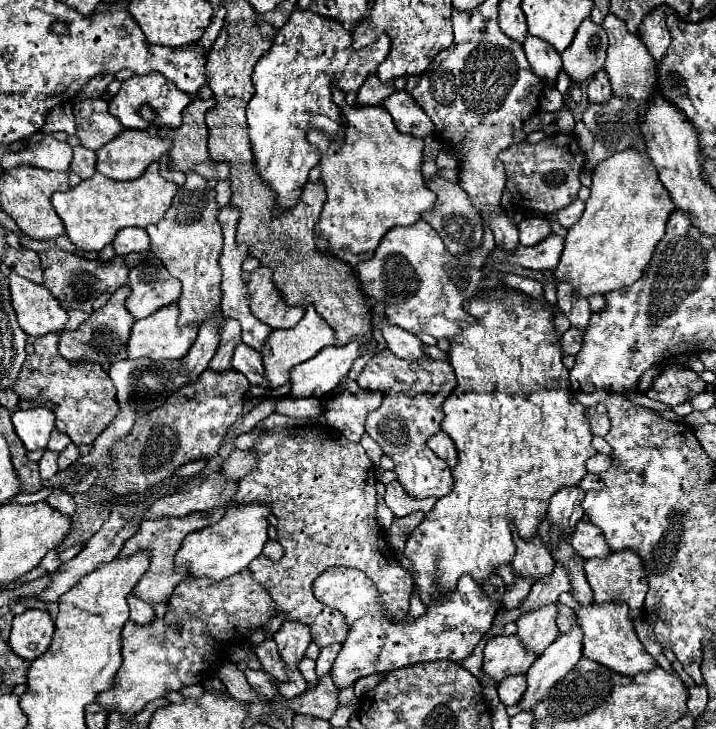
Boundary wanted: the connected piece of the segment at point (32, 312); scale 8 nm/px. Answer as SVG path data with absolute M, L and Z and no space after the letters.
M11 273L9 289L19 325L27 335L41 337L65 329L67 313L43 285Z

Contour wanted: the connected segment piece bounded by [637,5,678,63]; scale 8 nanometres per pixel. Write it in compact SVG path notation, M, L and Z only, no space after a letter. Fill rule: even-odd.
M659 5L659 7L653 7L645 19L641 21L639 25L639 37L641 41L647 45L647 51L651 53L651 57L655 59L655 63L659 63L663 59L663 55L667 53L667 47L669 47L669 31L667 31L667 25L665 25L665 17L667 15L678 16L673 7L669 5Z

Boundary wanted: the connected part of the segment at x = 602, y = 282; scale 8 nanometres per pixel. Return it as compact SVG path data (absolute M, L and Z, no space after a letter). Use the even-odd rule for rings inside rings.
M635 147L611 155L609 159L601 161L593 171L591 197L585 203L583 217L569 229L565 237L565 249L561 253L561 261L553 271L555 279L571 283L577 289L577 293L585 297L597 293L605 295L609 291L633 285L643 275L643 269L651 261L657 243L663 239L665 223L673 209L675 205L671 201L671 195L659 181L659 173L647 155L643 155Z

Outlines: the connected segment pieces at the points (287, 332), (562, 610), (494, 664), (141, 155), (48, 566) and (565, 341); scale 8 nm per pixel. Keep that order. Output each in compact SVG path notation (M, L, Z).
M313 305L307 307L305 317L293 327L293 329L275 329L271 333L271 337L267 339L267 347L263 347L263 365L265 365L265 377L269 381L269 387L279 387L283 383L287 383L289 379L289 371L315 357L323 347L327 345L335 345L335 331L327 325L327 321L315 311Z
M557 605L559 607L559 619L557 619L557 627L559 627L559 633L563 635L563 633L567 633L571 627L575 627L575 619L573 619L573 615L575 615L575 611L573 609L569 609L569 607L565 607L565 605Z
M499 635L487 641L483 671L493 681L503 681L507 675L523 675L537 659L535 653L525 649L517 635Z
M125 129L121 131L113 141L103 145L97 151L97 171L103 173L109 179L115 181L127 181L141 177L143 171L157 161L161 155L169 153L171 149L171 139L169 137L159 137L159 135L149 135L147 131L137 131L137 129Z
M51 551L41 563L39 563L39 567L43 567L47 573L53 573L53 571L57 571L59 567L61 567L61 561L59 561L59 555L57 555L57 551Z
M571 327L561 337L561 347L565 355L577 355L581 349L581 343L583 343L583 331L577 327Z

